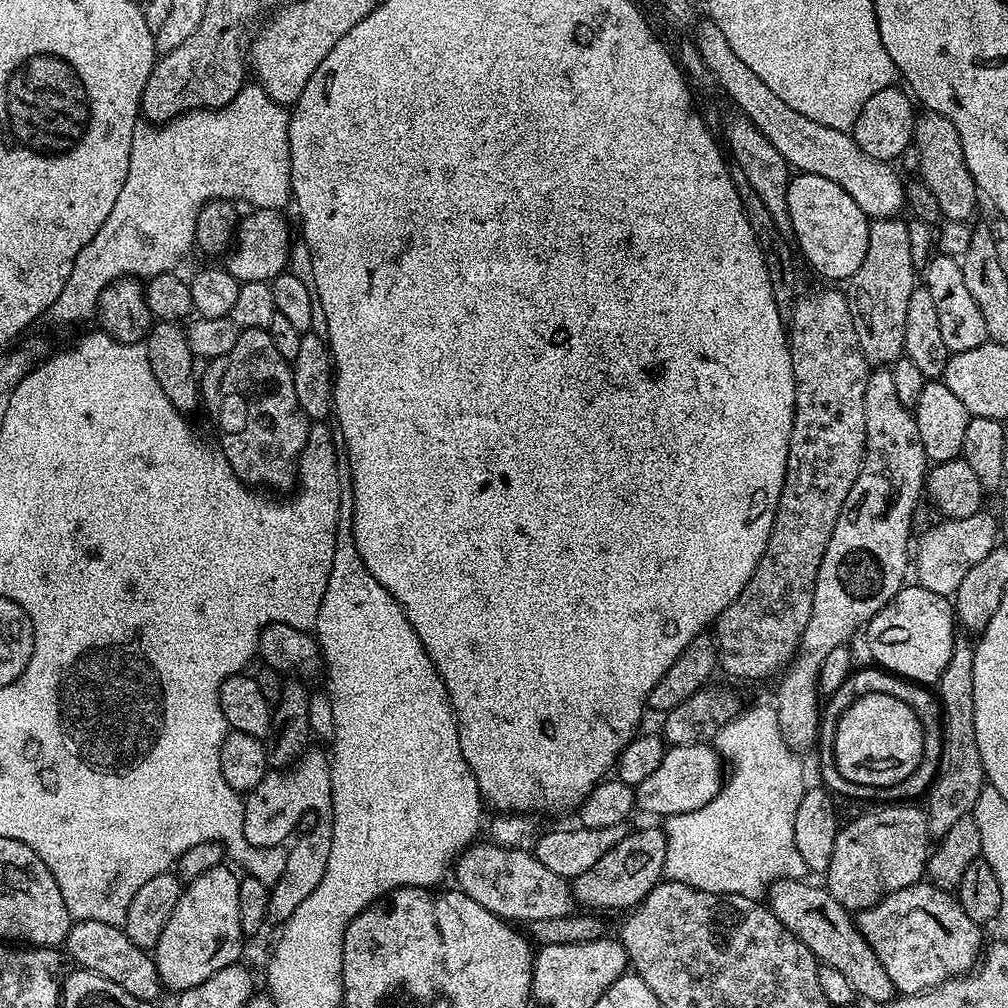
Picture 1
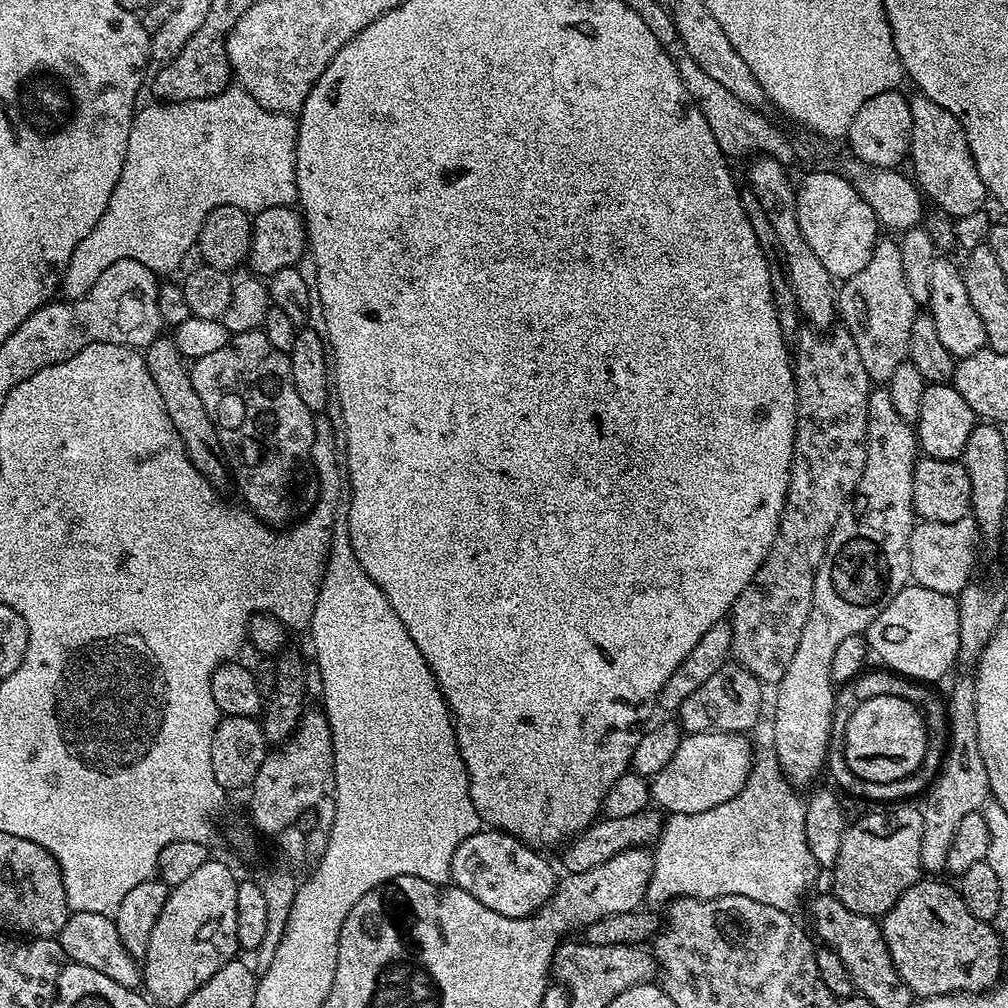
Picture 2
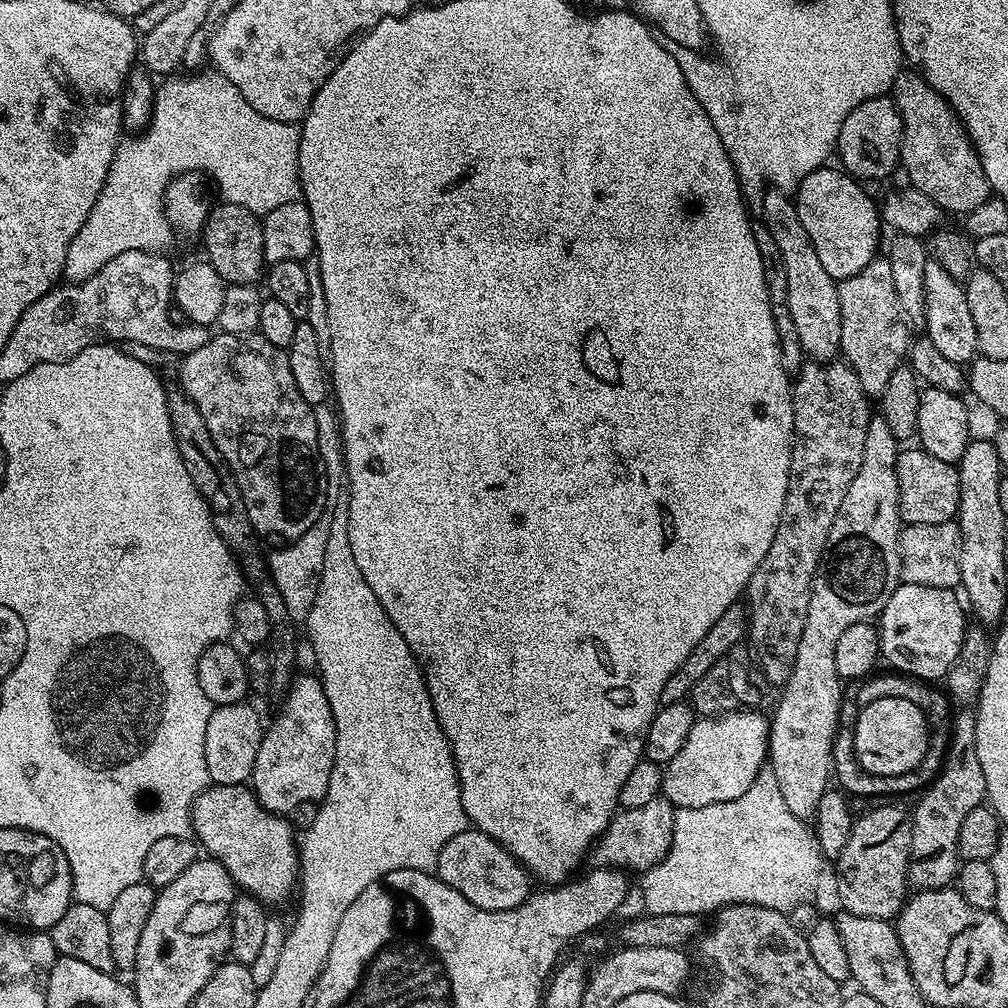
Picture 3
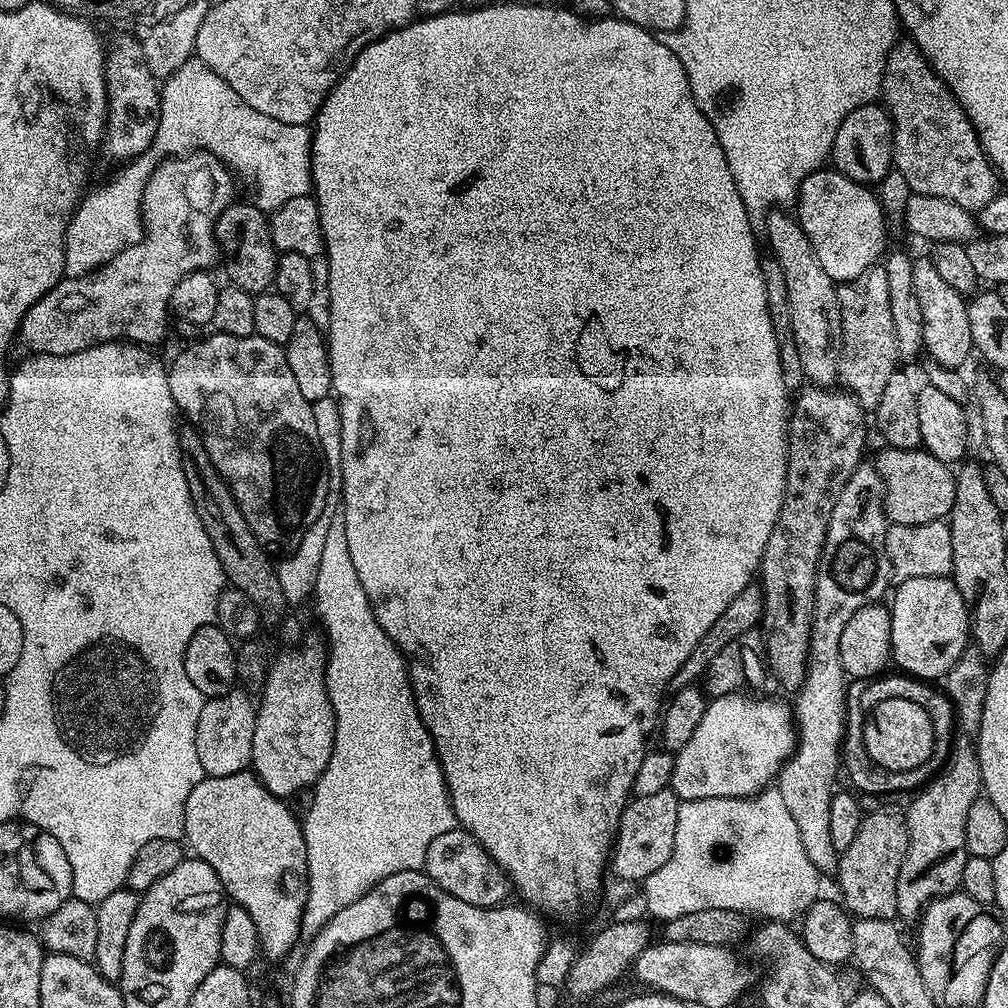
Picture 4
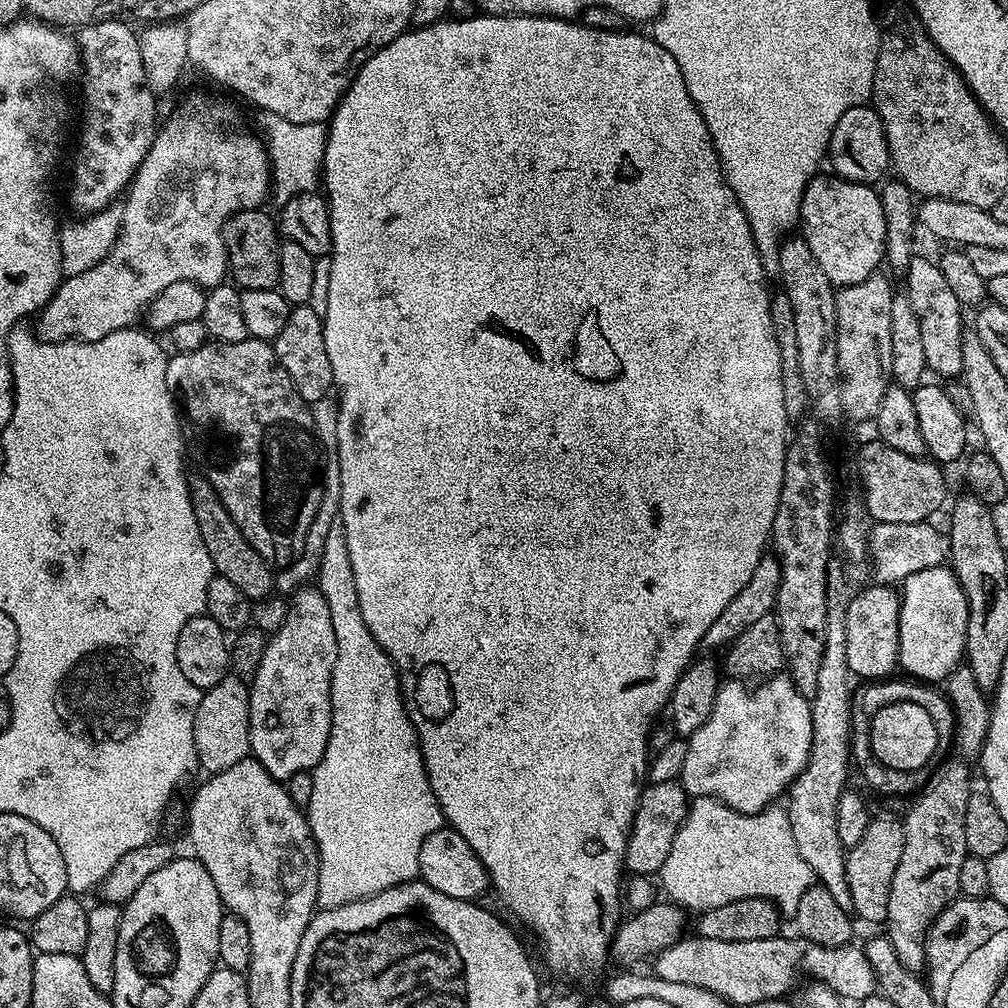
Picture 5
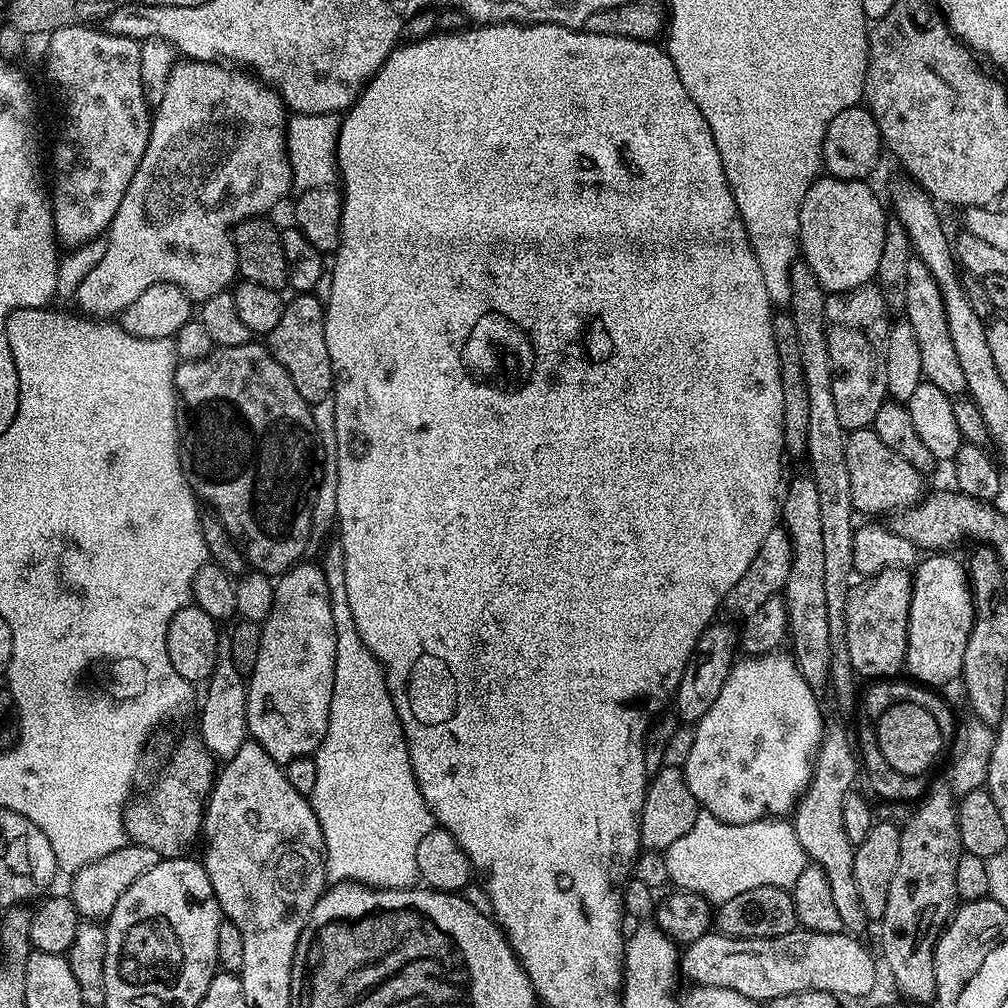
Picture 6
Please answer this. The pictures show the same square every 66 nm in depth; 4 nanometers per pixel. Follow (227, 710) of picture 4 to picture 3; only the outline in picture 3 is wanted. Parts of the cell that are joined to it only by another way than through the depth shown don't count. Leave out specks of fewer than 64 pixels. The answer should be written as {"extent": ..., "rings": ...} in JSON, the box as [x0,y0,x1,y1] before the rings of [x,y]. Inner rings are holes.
{"extent":[205,702,264,785],"rings":[[[248,702],[219,705],[206,724],[205,755],[208,779],[218,785],[245,785],[252,776],[254,761],[261,746],[264,721]]]}

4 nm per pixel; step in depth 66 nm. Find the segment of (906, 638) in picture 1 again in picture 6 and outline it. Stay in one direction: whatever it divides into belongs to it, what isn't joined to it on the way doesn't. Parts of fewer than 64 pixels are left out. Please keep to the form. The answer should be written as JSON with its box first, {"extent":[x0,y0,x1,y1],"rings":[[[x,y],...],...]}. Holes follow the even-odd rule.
{"extent":[906,554,976,686],"rings":[[[952,554],[925,555],[928,557],[925,560],[923,557],[914,568],[906,668],[924,686],[948,684],[960,676],[966,642],[970,638],[972,624],[976,621],[972,585],[968,582],[965,565],[948,555]]]}

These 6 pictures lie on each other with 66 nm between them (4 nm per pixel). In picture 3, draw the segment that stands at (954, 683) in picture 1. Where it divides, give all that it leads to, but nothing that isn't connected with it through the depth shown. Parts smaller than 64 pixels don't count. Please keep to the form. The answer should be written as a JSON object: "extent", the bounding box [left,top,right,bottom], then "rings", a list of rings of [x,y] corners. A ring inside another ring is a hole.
{"extent":[908,713,986,889],"rings":[[[955,713],[948,750],[935,780],[919,793],[916,809],[911,809],[912,859],[908,861],[908,882],[913,889],[946,888],[955,881],[962,859],[959,852],[959,831],[962,822],[975,807],[985,803],[986,774],[978,762],[976,745],[976,713]]]}

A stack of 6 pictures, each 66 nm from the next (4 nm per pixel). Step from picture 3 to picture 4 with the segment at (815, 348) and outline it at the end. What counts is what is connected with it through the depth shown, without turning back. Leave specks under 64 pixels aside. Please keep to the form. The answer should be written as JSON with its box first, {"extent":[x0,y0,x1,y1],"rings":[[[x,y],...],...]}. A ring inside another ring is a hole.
{"extent":[764,208,841,387],"rings":[[[775,208],[764,218],[766,223],[766,236],[771,246],[769,248],[779,265],[783,267],[786,277],[787,298],[790,303],[791,328],[795,334],[795,345],[798,346],[798,354],[802,361],[805,379],[814,383],[817,387],[829,387],[833,385],[839,377],[840,352],[841,352],[841,310],[837,298],[837,283],[832,280],[814,248],[810,244],[806,232],[802,230],[799,219],[792,217],[783,209]]]}

